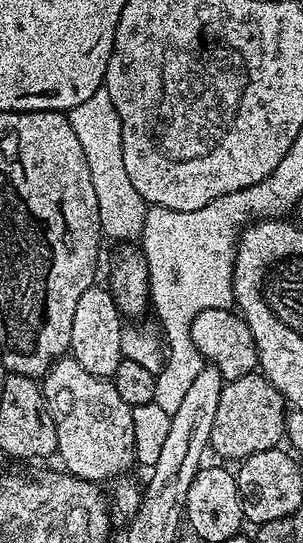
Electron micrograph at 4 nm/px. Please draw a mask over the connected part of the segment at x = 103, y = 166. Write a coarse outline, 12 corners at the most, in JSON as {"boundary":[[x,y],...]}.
{"boundary":[[103,88],[67,110],[86,155],[101,234],[144,232],[146,202],[122,159],[122,123]]}

